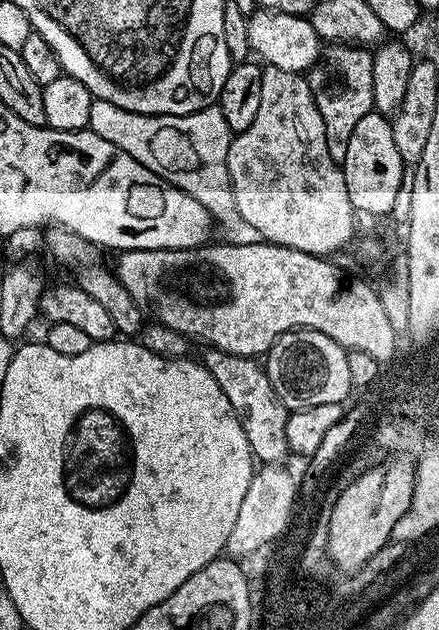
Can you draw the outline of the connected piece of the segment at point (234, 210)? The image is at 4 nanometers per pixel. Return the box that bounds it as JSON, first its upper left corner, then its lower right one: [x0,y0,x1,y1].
[87,99,259,243]

